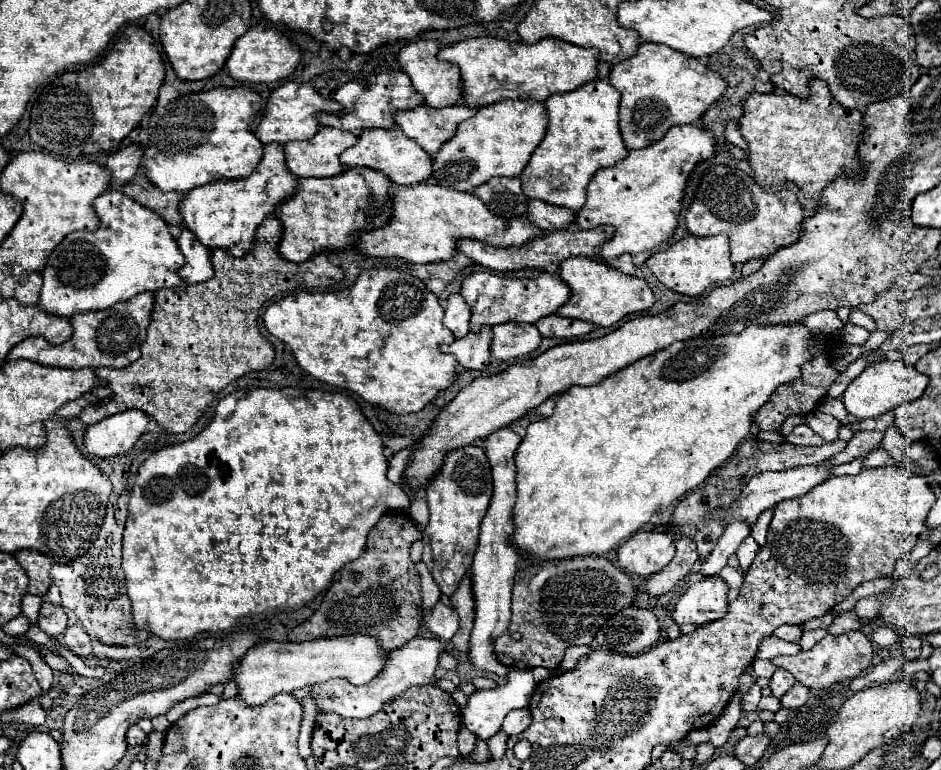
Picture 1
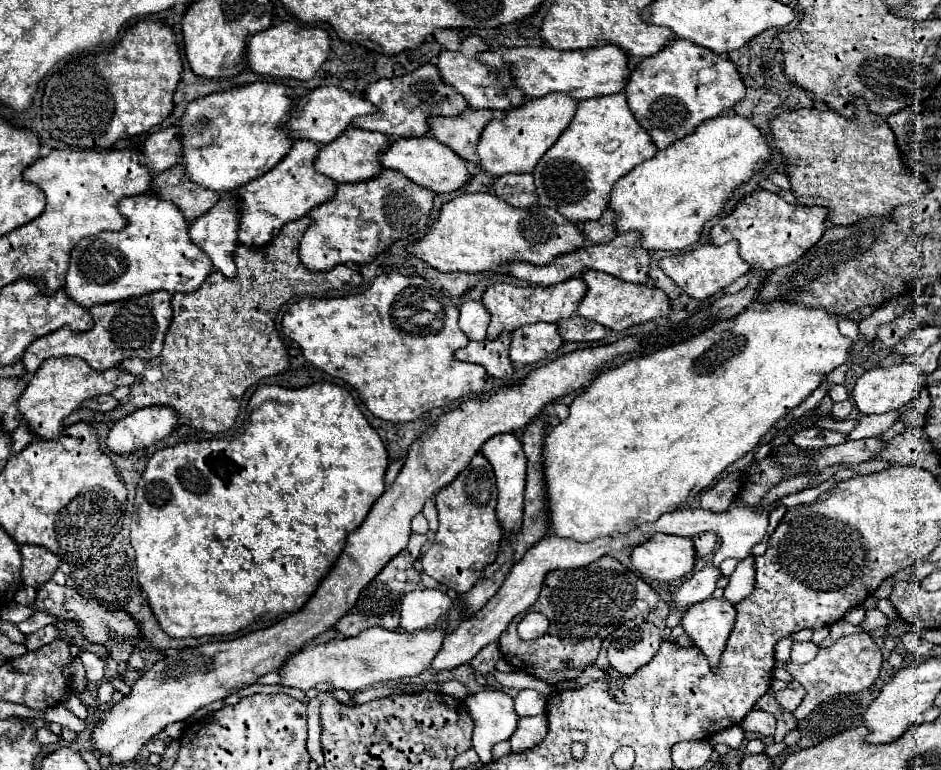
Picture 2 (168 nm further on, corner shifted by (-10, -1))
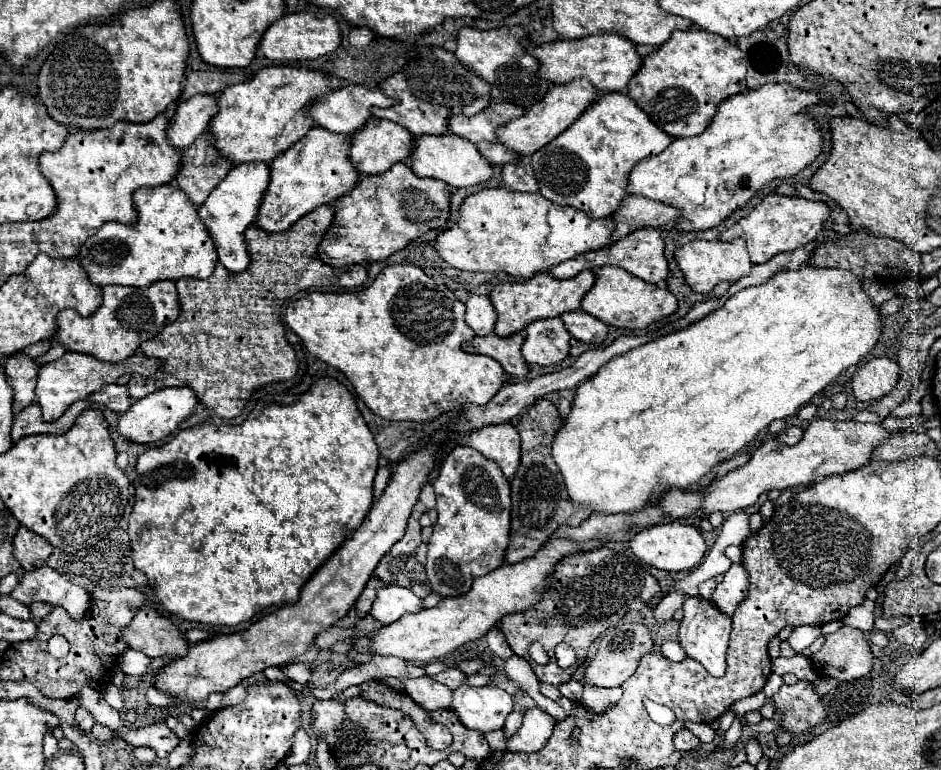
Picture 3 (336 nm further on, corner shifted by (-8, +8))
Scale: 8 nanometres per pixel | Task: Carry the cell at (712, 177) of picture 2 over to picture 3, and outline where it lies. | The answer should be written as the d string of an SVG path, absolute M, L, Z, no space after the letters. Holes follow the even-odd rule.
M768 83L760 89L732 95L718 105L712 123L702 135L678 137L662 153L638 161L628 175L626 191L628 195L644 195L664 205L676 207L682 213L674 225L676 231L706 231L716 227L732 211L744 207L748 199L764 189L772 179L792 177L816 159L816 155L822 151L822 137L816 123L802 113L808 105L814 105L822 99L826 99L826 95L806 93L786 83Z

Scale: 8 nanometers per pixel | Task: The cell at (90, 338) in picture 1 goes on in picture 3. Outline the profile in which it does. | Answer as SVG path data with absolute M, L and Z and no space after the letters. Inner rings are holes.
M158 281L146 289L116 287L102 289L102 305L90 317L80 317L74 309L58 313L58 327L52 337L52 345L62 345L66 351L78 351L92 355L100 361L124 361L134 355L144 341L154 339L164 325L172 323L178 313L178 293L172 281Z

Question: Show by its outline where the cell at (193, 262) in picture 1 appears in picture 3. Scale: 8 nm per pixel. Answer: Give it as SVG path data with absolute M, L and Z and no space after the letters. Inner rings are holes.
M242 163L228 171L228 175L218 183L218 187L208 195L208 199L198 207L198 217L208 229L214 247L218 251L218 261L232 273L240 273L248 267L250 255L244 245L242 231L256 219L258 205L264 189L268 187L268 163Z

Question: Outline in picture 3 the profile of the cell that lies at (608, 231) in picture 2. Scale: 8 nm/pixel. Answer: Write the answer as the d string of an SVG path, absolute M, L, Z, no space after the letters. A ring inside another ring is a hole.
M628 195L622 199L620 207L610 217L614 221L612 241L618 241L632 233L634 229L642 227L656 227L656 229L670 229L678 219L678 211L670 205L662 205L658 201Z

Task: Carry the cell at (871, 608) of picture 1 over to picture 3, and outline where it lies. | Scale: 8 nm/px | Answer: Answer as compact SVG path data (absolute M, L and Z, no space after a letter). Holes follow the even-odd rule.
M864 601L856 607L852 607L848 611L848 615L844 617L844 625L850 625L850 627L858 627L862 631L872 631L874 629L874 607L876 603L874 601Z

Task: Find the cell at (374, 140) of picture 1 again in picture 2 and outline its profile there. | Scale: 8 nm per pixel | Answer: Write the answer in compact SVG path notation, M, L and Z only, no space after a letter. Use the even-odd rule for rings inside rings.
M432 136L422 138L398 138L390 144L390 148L380 156L380 162L384 168L398 170L404 176L408 176L414 184L424 186L436 194L442 192L454 192L468 184L472 180L472 174L468 172L468 162L460 158L452 148L440 144Z

